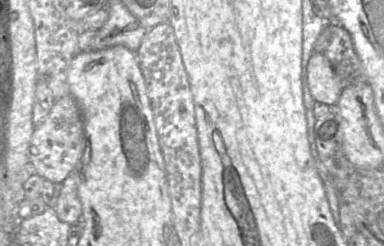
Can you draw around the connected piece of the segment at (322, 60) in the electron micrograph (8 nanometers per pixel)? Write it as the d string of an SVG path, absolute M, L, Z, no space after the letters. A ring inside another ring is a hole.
M323 52L313 53L306 73L308 88L315 102L335 106L344 88Z

